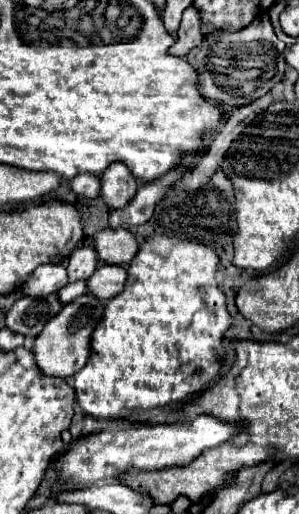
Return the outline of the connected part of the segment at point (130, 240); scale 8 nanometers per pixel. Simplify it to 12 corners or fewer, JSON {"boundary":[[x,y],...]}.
{"boundary":[[105,229],[93,245],[105,263],[127,267],[139,243],[129,229]]}

